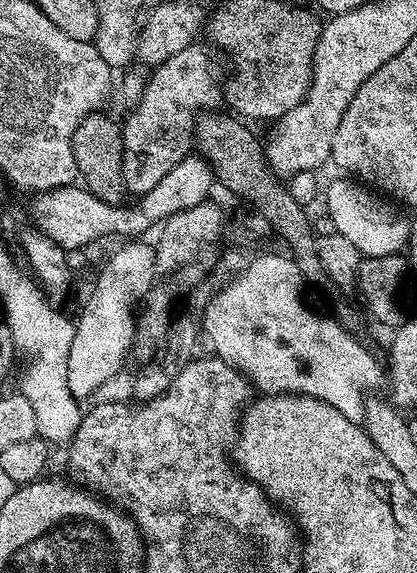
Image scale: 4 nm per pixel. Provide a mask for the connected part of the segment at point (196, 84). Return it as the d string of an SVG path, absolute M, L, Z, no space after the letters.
M201 44L184 48L184 52L176 52L176 56L168 56L168 60L153 67L151 74L154 75L149 75L141 98L133 103L131 110L134 111L127 116L126 122L121 123L122 143L124 144L122 171L126 189L131 195L135 194L134 196L147 194L149 190L156 188L157 182L162 177L168 176L168 172L172 172L172 168L176 168L180 160L188 157L194 146L194 127L200 115L221 107L224 102L223 75L218 75L218 66L214 63L213 56Z

